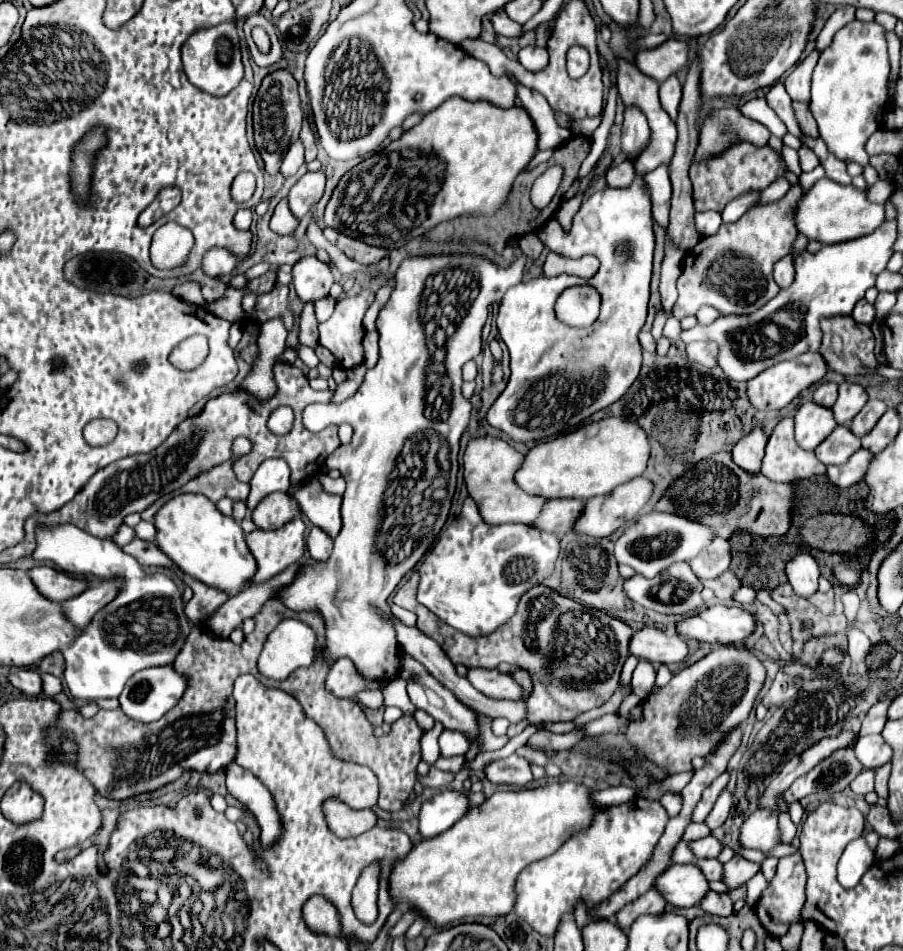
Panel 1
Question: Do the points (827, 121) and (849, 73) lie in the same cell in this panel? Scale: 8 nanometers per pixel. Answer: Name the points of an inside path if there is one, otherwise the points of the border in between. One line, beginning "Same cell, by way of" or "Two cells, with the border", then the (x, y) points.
Same cell, by way of (837, 99)

